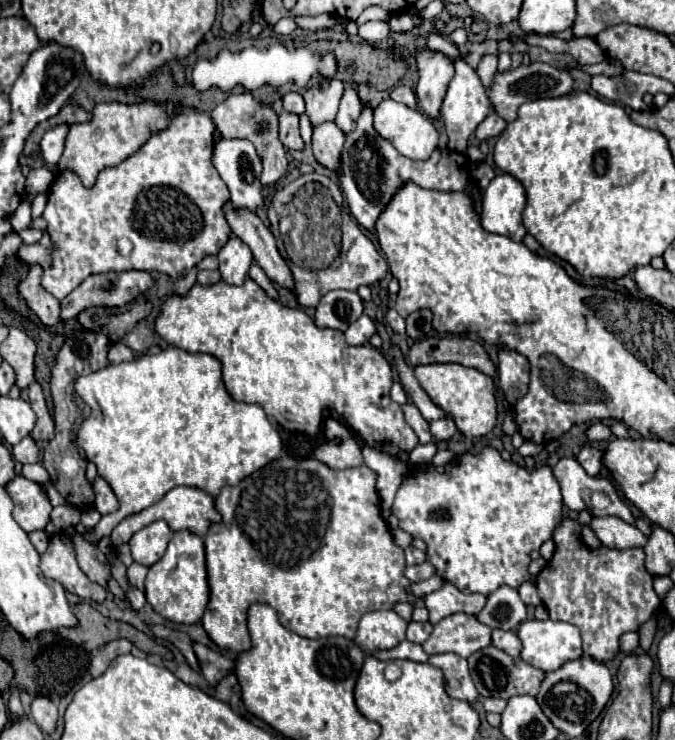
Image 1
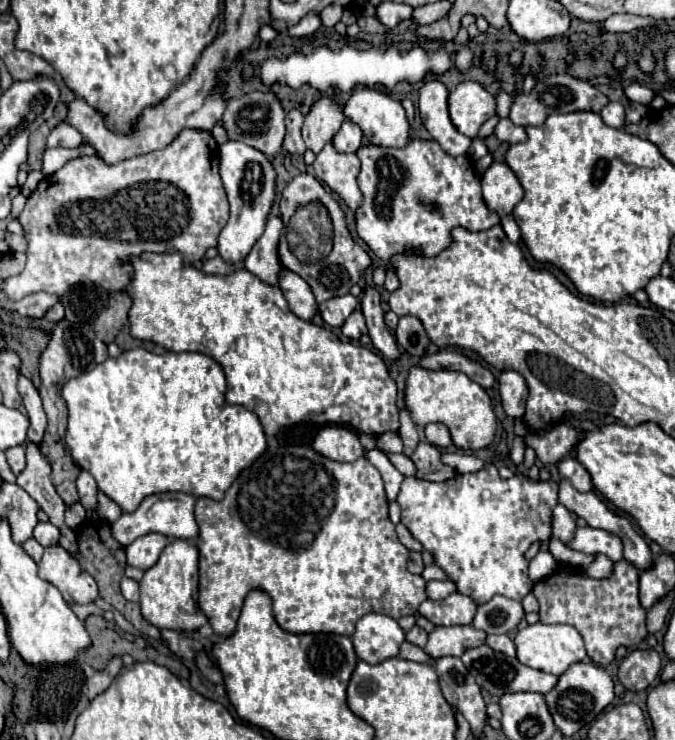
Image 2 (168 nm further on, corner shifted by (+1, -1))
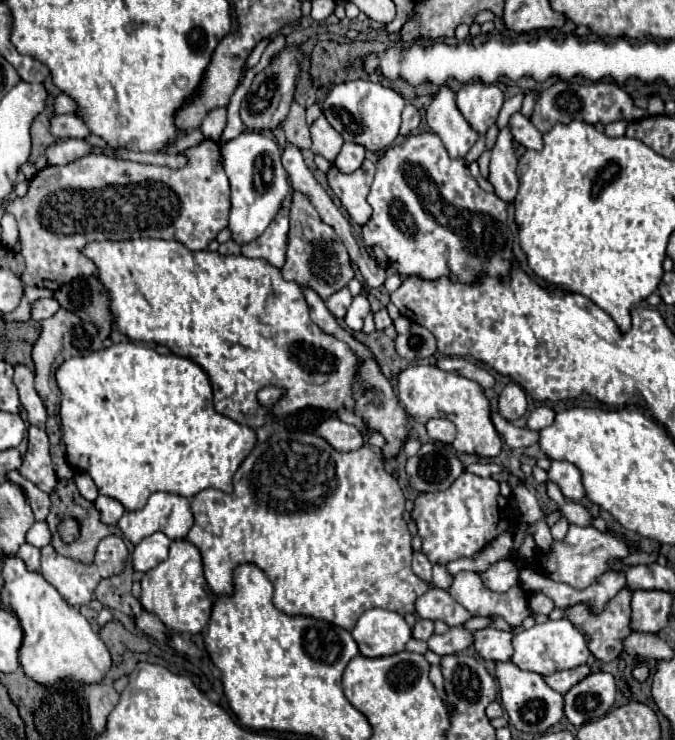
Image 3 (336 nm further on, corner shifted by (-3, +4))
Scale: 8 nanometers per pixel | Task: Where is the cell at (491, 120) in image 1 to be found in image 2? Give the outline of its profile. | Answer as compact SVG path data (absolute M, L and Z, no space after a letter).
M500 119L498 125L494 127L494 137L498 141L506 141L506 143L520 143L526 139L526 131L524 131L524 127L510 123L510 119Z

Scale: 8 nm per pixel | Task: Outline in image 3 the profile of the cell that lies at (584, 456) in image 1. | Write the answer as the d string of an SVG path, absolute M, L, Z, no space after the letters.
M554 460L550 470L548 470L548 480L554 482L568 500L578 502L578 500L584 498L580 474L578 474L578 468L574 464L570 464L570 462L556 462Z

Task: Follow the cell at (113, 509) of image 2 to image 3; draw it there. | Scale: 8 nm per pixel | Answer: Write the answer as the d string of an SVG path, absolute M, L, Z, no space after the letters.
M98 496L96 502L94 502L94 506L100 512L100 520L104 524L108 524L108 526L116 524L122 518L122 514L124 514L124 506L118 500L108 498L108 496Z

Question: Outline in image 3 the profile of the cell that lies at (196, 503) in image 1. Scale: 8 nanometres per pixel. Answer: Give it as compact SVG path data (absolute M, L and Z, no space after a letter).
M156 492L148 498L142 510L126 512L118 522L118 528L122 530L124 538L128 538L132 544L138 544L142 538L154 532L164 532L170 540L186 538L192 524L194 518L186 498Z

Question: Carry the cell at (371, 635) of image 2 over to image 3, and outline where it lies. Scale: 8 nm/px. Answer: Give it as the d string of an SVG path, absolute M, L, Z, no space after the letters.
M372 608L356 622L352 638L356 640L362 656L378 658L402 652L406 642L412 638L412 630L400 614Z

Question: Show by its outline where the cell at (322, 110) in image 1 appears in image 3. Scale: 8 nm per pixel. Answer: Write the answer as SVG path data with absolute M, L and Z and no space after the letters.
M322 116L312 124L310 132L312 132L312 152L320 154L322 158L326 158L332 164L344 144L342 136Z

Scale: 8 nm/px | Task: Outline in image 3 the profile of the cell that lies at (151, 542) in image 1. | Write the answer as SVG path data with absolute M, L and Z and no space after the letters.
M156 532L148 538L144 538L134 554L132 554L132 564L134 564L134 570L140 570L140 572L148 572L152 570L154 566L158 566L162 560L168 558L168 548L170 548L170 538L162 532Z

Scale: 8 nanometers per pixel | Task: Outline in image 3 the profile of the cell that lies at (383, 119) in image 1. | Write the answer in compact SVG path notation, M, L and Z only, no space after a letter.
M350 80L334 84L322 102L322 114L328 124L344 138L344 142L354 142L370 152L380 152L388 148L400 130L400 114L404 110L404 98L378 82L370 80Z

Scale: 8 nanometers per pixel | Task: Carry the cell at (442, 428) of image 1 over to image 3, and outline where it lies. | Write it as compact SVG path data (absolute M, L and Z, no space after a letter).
M434 418L434 420L428 420L426 422L426 430L428 430L428 436L436 442L442 442L442 444L452 444L454 442L454 436L456 436L456 428L450 420L446 418Z

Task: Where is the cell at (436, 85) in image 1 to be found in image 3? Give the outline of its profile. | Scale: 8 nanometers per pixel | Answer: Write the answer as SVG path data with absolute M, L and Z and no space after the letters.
M442 86L434 96L430 108L426 110L426 120L428 126L442 138L450 158L464 158L480 138L480 134L474 132L460 114L454 102L454 92L446 86Z

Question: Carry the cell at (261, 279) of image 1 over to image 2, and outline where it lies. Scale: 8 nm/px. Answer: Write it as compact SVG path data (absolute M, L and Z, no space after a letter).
M270 217L262 237L254 243L252 251L244 259L244 267L250 273L254 273L266 285L276 285L278 283L280 261L278 261L278 249L276 247L278 247L280 229L282 229L280 217Z

